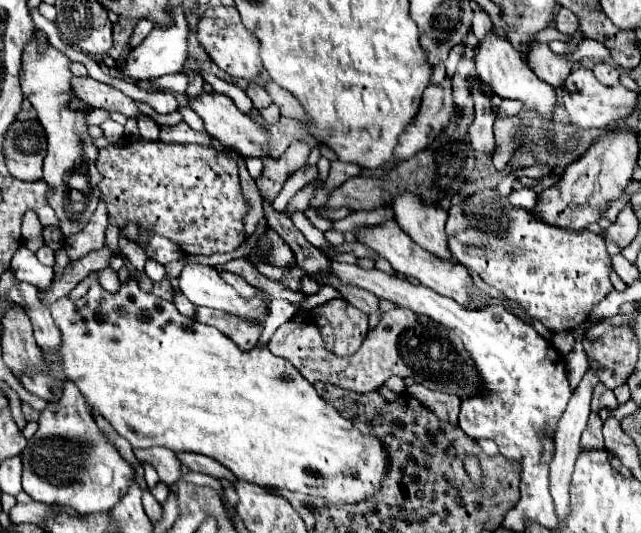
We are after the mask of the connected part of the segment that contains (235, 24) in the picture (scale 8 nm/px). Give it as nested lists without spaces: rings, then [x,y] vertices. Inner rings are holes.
[[[208,7],[198,21],[198,41],[206,49],[208,57],[228,75],[240,79],[258,79],[262,73],[262,59],[260,59],[260,41],[244,27],[240,13],[236,7]]]

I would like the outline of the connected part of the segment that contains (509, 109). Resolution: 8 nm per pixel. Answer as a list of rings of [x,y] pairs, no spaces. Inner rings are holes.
[[[503,99],[502,104],[498,108],[498,112],[502,115],[513,116],[518,114],[522,109],[522,103],[516,100]]]

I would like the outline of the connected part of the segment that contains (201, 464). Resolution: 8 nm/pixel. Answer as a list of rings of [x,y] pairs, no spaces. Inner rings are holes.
[[[178,453],[178,459],[190,469],[190,471],[200,471],[206,475],[212,475],[216,479],[228,481],[232,485],[238,483],[238,479],[232,475],[232,471],[226,471],[224,465],[220,465],[218,461],[206,457],[206,455],[198,455],[198,453]]]

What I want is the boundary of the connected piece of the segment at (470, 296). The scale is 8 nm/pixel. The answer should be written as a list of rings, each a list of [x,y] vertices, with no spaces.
[[[388,221],[388,223],[382,223],[382,225],[376,225],[376,227],[368,227],[368,229],[360,229],[358,231],[358,241],[368,245],[370,249],[374,249],[376,253],[380,253],[384,259],[390,261],[390,265],[394,267],[394,271],[402,273],[402,275],[410,275],[410,277],[416,277],[422,285],[434,289],[436,293],[444,295],[444,297],[450,297],[454,299],[456,303],[460,303],[462,307],[466,309],[482,309],[492,297],[482,291],[476,283],[474,283],[474,277],[470,275],[470,271],[462,265],[462,263],[454,263],[454,261],[446,261],[446,259],[440,259],[432,253],[428,253],[426,249],[422,249],[420,245],[416,245],[404,231],[400,231],[398,223],[396,221]]]

